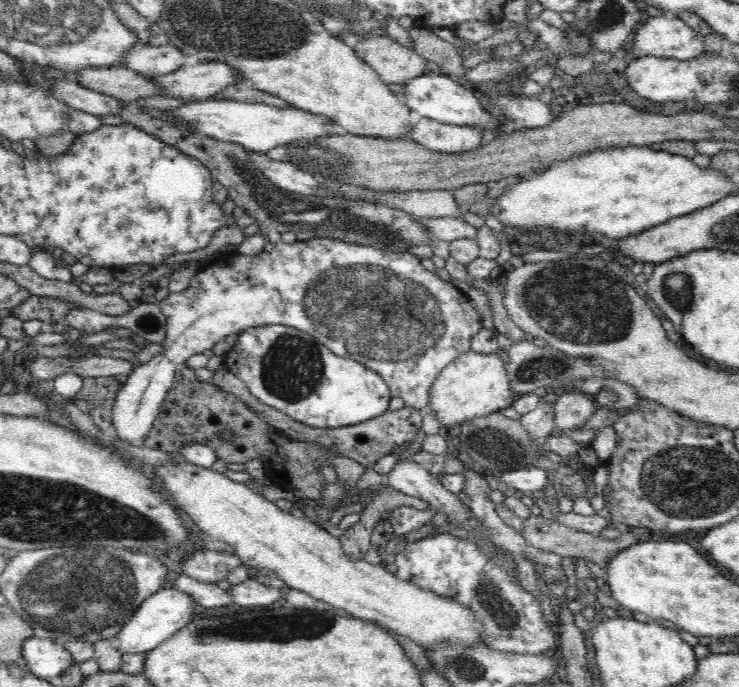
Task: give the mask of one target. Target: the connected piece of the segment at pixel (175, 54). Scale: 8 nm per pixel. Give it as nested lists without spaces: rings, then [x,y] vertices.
[[[138,42],[130,48],[122,66],[128,67],[150,79],[164,76],[184,67],[184,51],[172,43],[167,45],[148,45]]]

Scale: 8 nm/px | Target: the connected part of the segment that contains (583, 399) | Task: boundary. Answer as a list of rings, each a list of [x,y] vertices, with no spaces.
[[[562,391],[554,403],[555,424],[558,428],[580,428],[597,410],[589,395]]]

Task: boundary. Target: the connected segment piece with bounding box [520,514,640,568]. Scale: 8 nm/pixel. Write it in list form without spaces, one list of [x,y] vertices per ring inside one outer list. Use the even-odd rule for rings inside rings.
[[[531,514],[528,518],[523,519],[523,529],[521,535],[526,539],[528,544],[531,544],[538,550],[545,550],[546,552],[554,552],[560,556],[576,557],[581,556],[588,561],[601,564],[605,567],[606,560],[609,561],[618,551],[628,548],[631,544],[640,541],[638,535],[634,535],[627,531],[614,540],[607,540],[600,537],[600,534],[591,532],[577,531],[565,524],[560,524],[558,521],[552,521],[542,515],[535,516]]]

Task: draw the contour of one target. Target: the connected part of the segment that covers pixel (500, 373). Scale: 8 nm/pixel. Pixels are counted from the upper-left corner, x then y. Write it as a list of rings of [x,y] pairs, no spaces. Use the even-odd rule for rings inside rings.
[[[500,348],[490,354],[482,354],[470,349],[439,372],[430,386],[428,410],[436,413],[443,432],[449,428],[457,428],[466,420],[490,416],[494,412],[501,412],[512,406],[516,396],[508,383],[506,366],[508,366],[508,351],[505,349]]]

